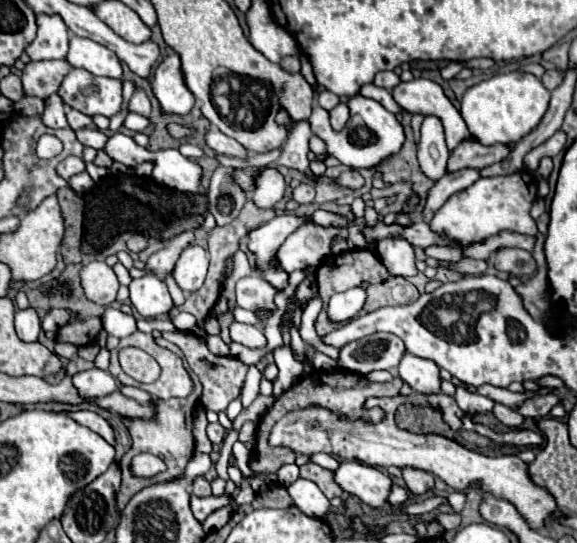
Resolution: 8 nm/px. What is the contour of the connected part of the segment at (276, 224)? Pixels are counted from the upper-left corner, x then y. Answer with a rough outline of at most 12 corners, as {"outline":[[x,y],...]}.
{"outline":[[280,214],[248,232],[254,268],[278,292],[290,276],[278,248],[304,222]]}

